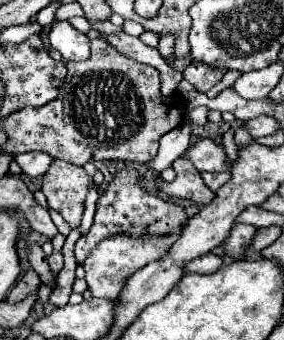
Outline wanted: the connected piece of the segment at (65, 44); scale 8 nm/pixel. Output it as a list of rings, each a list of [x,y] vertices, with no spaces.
[[[55,22],[49,32],[49,42],[63,54],[65,62],[69,62],[69,60],[79,62],[79,60],[87,60],[87,56],[91,56],[89,38],[85,34],[81,34],[79,30],[75,30],[69,22]]]

